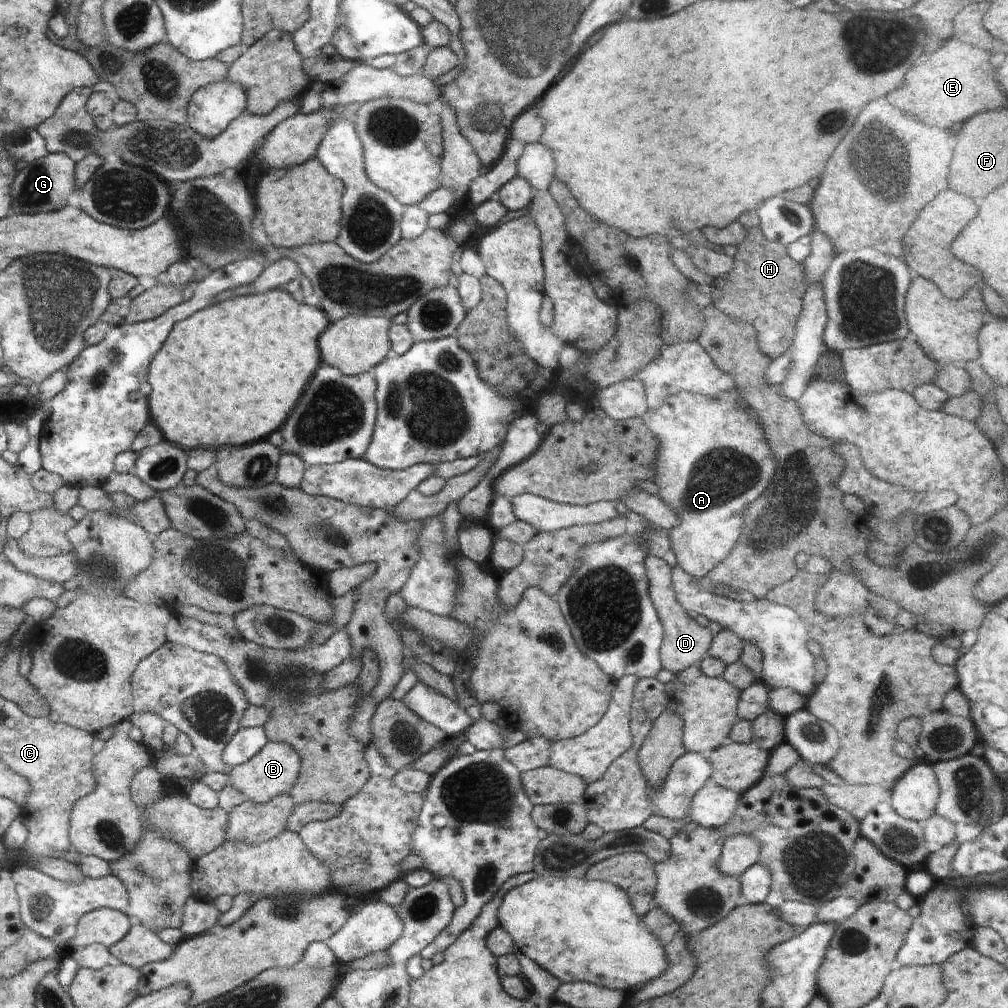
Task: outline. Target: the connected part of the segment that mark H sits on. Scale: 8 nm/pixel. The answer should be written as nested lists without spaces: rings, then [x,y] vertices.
[[[759,227],[748,229],[737,248],[733,271],[715,284],[711,302],[726,316],[752,324],[760,352],[770,360],[778,358],[789,350],[796,334],[796,322],[807,290],[806,282],[802,284],[804,268],[788,257],[786,247],[777,241],[768,241]]]

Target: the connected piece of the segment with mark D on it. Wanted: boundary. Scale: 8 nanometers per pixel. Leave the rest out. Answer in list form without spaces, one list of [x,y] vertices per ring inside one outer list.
[[[650,554],[646,556],[644,566],[646,566],[648,584],[650,584],[650,598],[652,598],[654,608],[658,610],[660,624],[662,624],[664,630],[664,639],[660,650],[661,666],[662,669],[676,675],[678,672],[692,667],[693,664],[705,660],[714,635],[708,627],[700,626],[694,618],[691,618],[690,614],[682,610],[678,600],[676,600],[674,588],[672,588],[672,569],[662,558]]]

